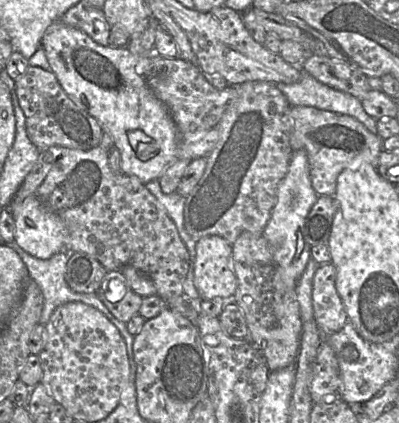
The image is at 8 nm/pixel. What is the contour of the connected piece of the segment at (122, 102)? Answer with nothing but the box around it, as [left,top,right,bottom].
[41,20,219,184]

